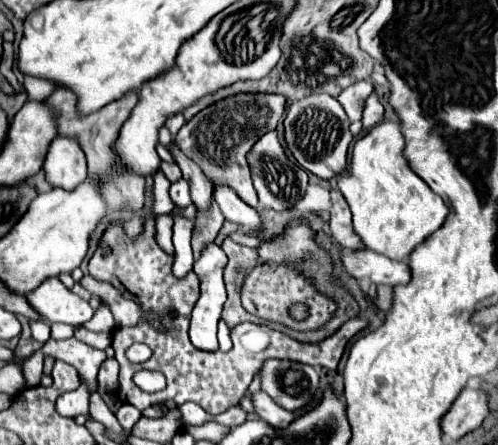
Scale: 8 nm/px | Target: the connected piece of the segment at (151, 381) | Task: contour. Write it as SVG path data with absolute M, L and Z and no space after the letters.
M138 371L135 373L133 381L140 389L149 393L163 390L166 387L164 375L157 371Z

